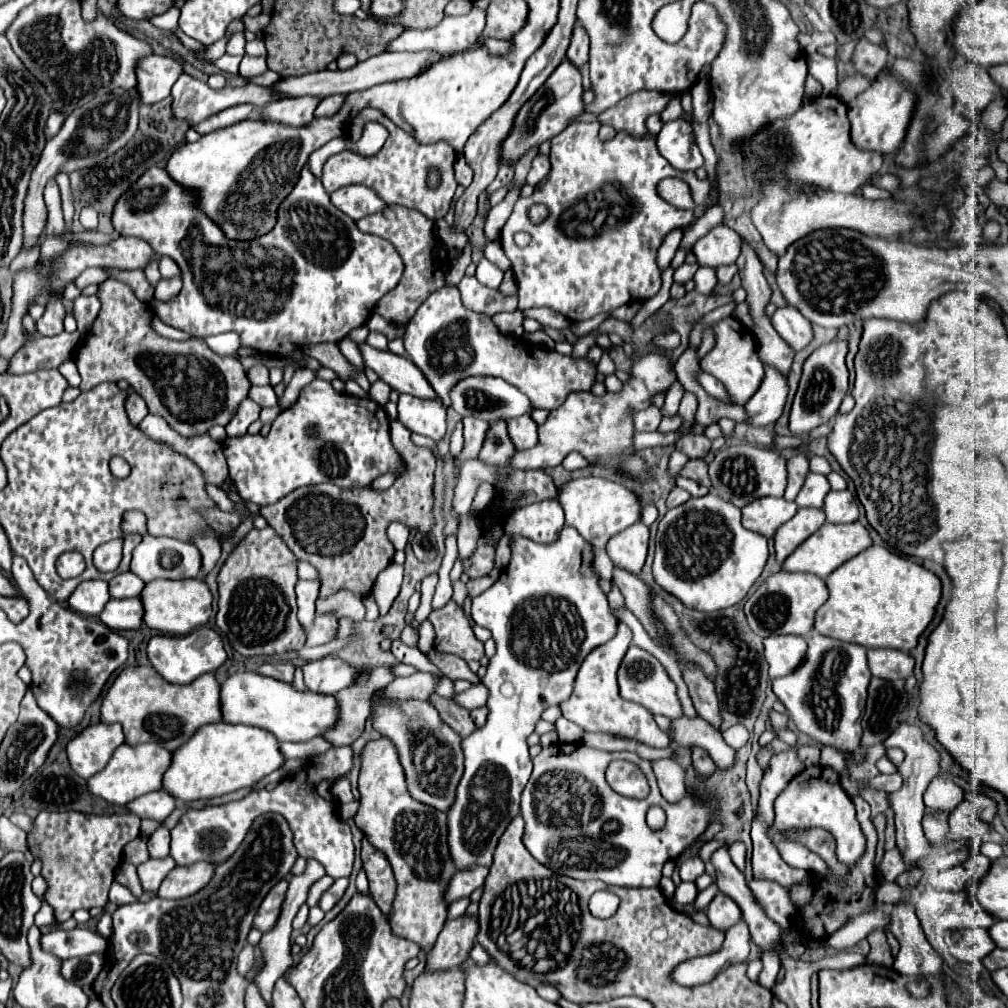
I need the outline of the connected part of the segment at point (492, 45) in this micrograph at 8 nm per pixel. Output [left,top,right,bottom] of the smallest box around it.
[485,40,511,56]

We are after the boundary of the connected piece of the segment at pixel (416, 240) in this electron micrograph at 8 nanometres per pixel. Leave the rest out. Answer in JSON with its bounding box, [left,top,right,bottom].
[357,206,449,326]

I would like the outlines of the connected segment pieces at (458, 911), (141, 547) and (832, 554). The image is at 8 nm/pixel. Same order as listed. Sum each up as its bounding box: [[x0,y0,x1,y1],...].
[[446,897,469,922],[131,534,201,584],[783,522,871,578]]

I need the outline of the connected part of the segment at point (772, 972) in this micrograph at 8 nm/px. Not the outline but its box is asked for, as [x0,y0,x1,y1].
[757,954,779,990]

